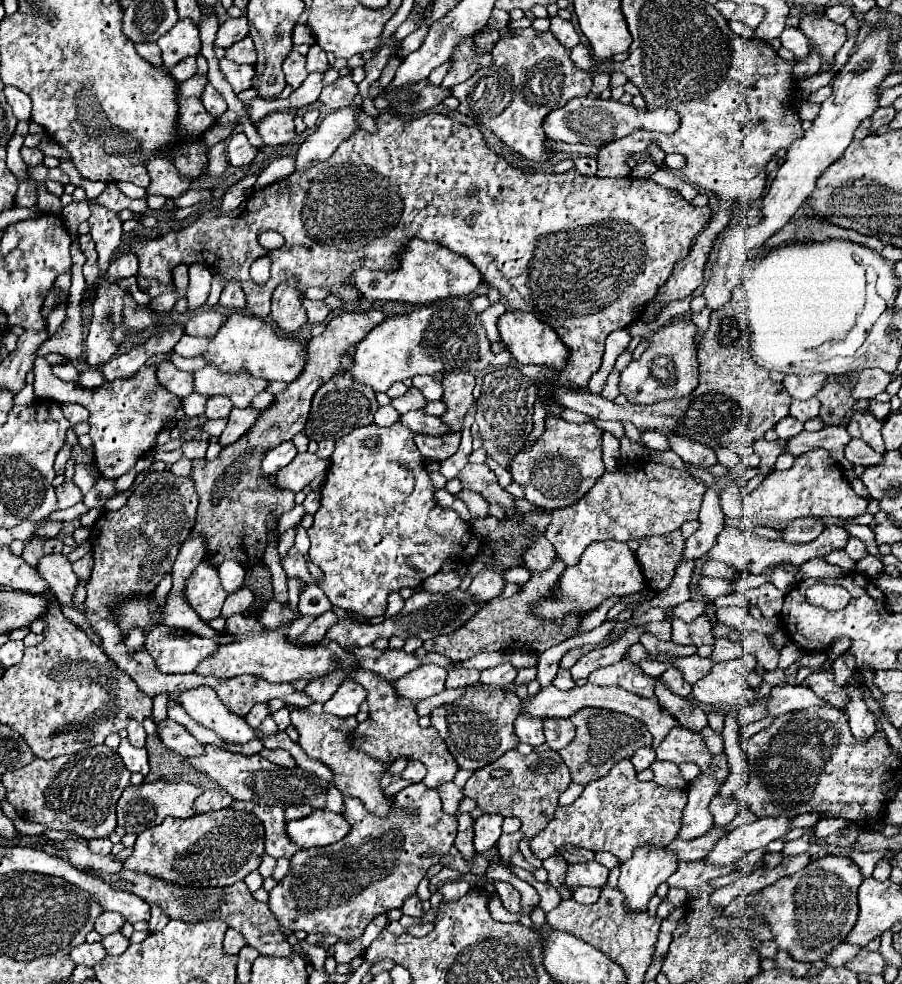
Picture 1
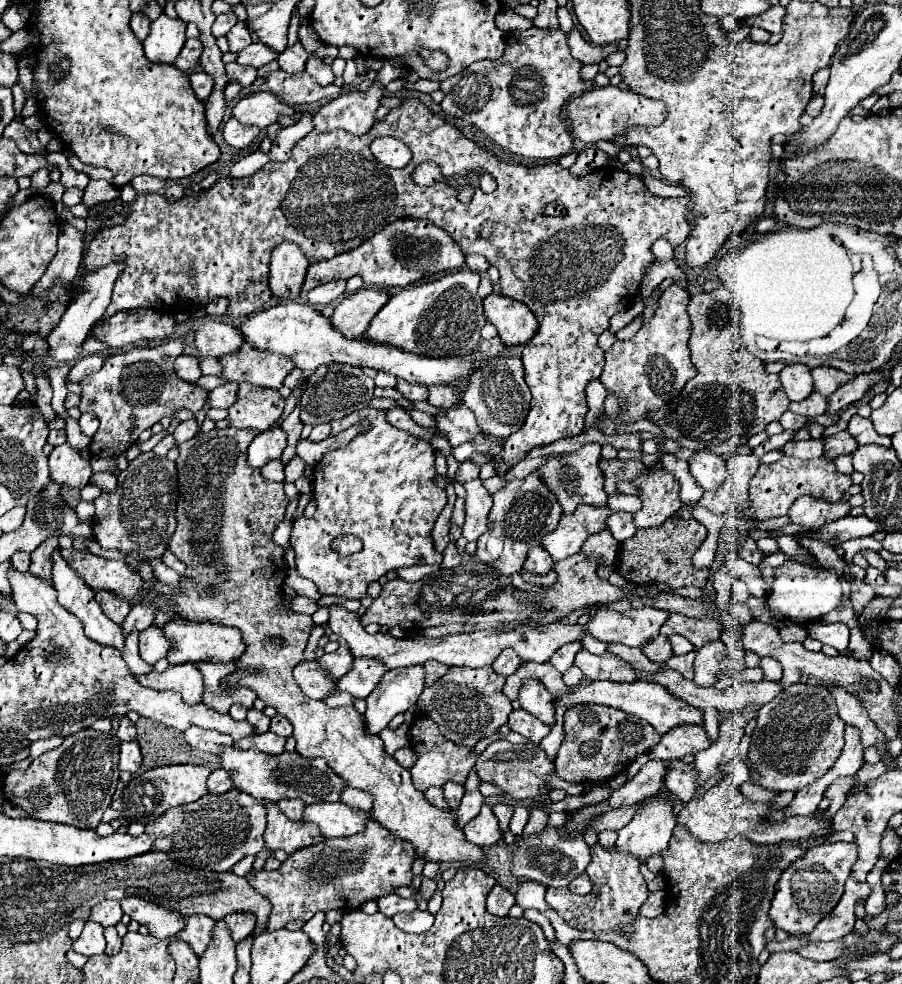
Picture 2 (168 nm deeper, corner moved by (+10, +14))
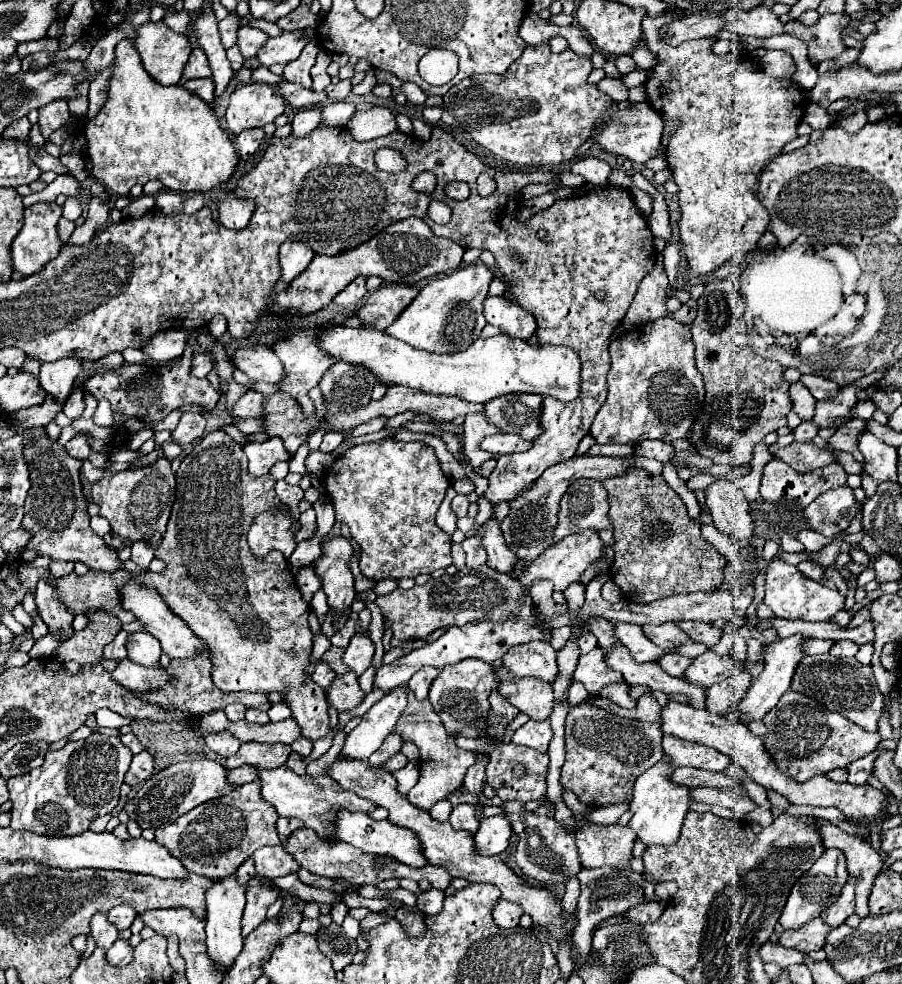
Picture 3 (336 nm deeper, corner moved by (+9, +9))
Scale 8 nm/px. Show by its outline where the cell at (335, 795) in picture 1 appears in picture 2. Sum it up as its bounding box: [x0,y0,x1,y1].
[340,788,374,810]

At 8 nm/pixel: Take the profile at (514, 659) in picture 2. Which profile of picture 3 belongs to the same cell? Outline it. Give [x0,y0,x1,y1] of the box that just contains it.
[503,641,557,683]

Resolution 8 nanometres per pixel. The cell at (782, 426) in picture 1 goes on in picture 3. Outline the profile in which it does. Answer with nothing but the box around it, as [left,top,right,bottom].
[793,421,817,441]

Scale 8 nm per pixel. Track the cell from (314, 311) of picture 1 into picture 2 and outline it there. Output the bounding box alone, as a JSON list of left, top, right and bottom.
[308,280,346,306]

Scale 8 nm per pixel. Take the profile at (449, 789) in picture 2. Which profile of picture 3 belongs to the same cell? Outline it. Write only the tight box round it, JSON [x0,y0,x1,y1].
[449,803,479,833]

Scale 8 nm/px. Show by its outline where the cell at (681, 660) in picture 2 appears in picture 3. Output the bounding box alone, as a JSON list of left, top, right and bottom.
[685,649,739,687]

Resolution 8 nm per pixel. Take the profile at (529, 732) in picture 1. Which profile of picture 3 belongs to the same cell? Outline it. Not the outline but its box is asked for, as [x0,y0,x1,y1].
[511,721,553,753]

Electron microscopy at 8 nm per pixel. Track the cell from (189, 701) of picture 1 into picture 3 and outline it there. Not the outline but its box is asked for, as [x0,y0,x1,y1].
[111,659,173,693]

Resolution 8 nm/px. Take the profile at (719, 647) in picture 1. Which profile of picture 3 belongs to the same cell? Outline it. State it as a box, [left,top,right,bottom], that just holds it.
[705,675,751,721]

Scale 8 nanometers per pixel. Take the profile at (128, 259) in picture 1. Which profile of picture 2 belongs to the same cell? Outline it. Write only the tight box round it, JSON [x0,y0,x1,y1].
[48,262,124,364]

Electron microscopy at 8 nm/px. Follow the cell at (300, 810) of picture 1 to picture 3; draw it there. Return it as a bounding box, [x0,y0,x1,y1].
[277,817,303,841]

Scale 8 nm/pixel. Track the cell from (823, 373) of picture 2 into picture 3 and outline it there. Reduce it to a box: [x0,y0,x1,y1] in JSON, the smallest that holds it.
[801,375,841,401]

